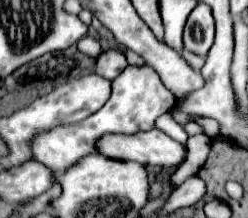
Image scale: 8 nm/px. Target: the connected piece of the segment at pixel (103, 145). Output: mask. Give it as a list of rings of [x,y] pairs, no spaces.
[[[157,128],[131,136],[105,134],[97,140],[97,152],[113,160],[129,160],[145,166],[173,166],[183,162],[185,156],[183,146]]]

